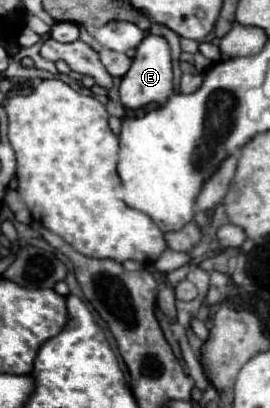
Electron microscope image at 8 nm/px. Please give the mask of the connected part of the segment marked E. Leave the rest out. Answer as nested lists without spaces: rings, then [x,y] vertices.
[[[148,34],[138,44],[136,54],[132,58],[132,66],[130,66],[128,74],[120,82],[120,102],[126,108],[132,108],[132,110],[140,108],[140,106],[146,106],[150,102],[164,104],[168,100],[168,96],[174,92],[172,78],[174,78],[172,76],[172,54],[170,54],[168,40],[164,36]]]

